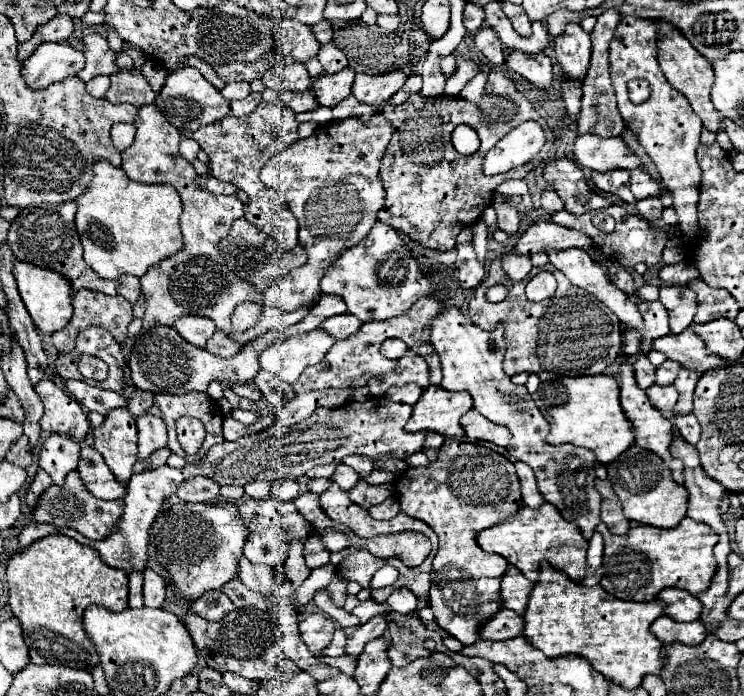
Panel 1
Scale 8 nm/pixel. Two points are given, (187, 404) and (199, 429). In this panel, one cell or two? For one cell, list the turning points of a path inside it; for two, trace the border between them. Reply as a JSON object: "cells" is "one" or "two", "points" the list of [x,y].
{"cells":"two","points":[[200,449],[206,436],[203,423],[193,417],[179,418],[176,423]]}

